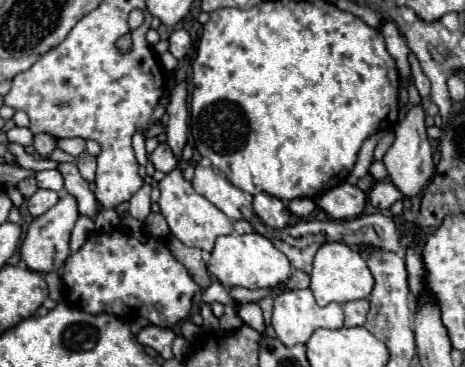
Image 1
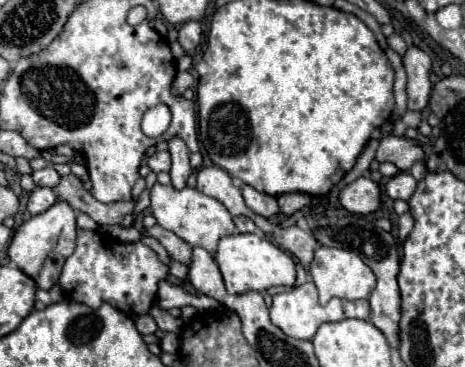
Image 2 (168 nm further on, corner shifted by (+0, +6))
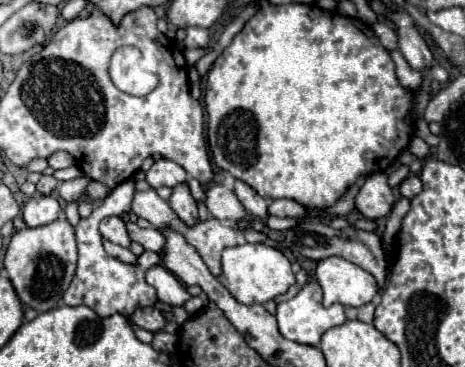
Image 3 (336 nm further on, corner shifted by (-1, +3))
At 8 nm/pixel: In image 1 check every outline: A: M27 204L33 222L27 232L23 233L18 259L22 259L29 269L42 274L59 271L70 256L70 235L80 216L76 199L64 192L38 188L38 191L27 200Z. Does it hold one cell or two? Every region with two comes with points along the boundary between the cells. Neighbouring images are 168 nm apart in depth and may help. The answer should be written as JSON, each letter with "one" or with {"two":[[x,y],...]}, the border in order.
{"A":{"two":[[61,193],[54,204],[39,216],[33,218]]}}

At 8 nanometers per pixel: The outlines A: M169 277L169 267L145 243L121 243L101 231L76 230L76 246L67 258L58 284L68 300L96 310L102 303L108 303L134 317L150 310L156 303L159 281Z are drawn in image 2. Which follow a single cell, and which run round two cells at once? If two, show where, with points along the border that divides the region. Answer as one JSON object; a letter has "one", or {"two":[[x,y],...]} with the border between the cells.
{"A":"one"}

